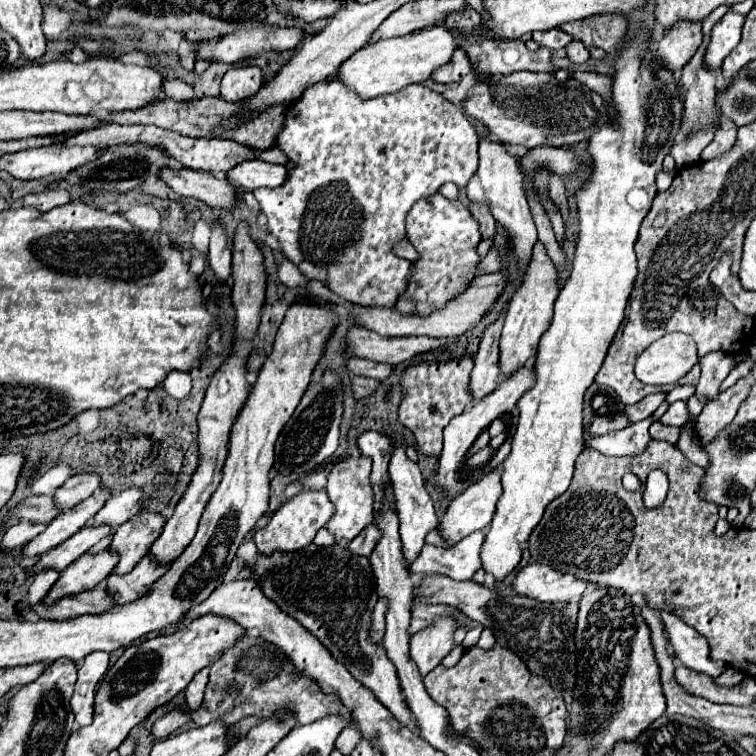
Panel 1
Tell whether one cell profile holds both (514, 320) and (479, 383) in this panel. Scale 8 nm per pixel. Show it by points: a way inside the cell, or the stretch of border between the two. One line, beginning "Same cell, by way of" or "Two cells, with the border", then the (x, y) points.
Two cells, with the border (501, 381), (499, 369), (499, 341), (502, 333), (502, 326), (504, 323), (504, 314)

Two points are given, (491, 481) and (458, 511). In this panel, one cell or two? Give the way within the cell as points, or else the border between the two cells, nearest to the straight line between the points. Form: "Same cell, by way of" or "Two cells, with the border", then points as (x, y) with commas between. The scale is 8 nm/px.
Same cell, by way of (459, 507)

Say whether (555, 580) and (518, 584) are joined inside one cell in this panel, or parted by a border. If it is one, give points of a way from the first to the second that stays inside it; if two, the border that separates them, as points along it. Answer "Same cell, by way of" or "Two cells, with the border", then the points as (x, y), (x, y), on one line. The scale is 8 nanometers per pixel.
Same cell, by way of (556, 583), (541, 587)

